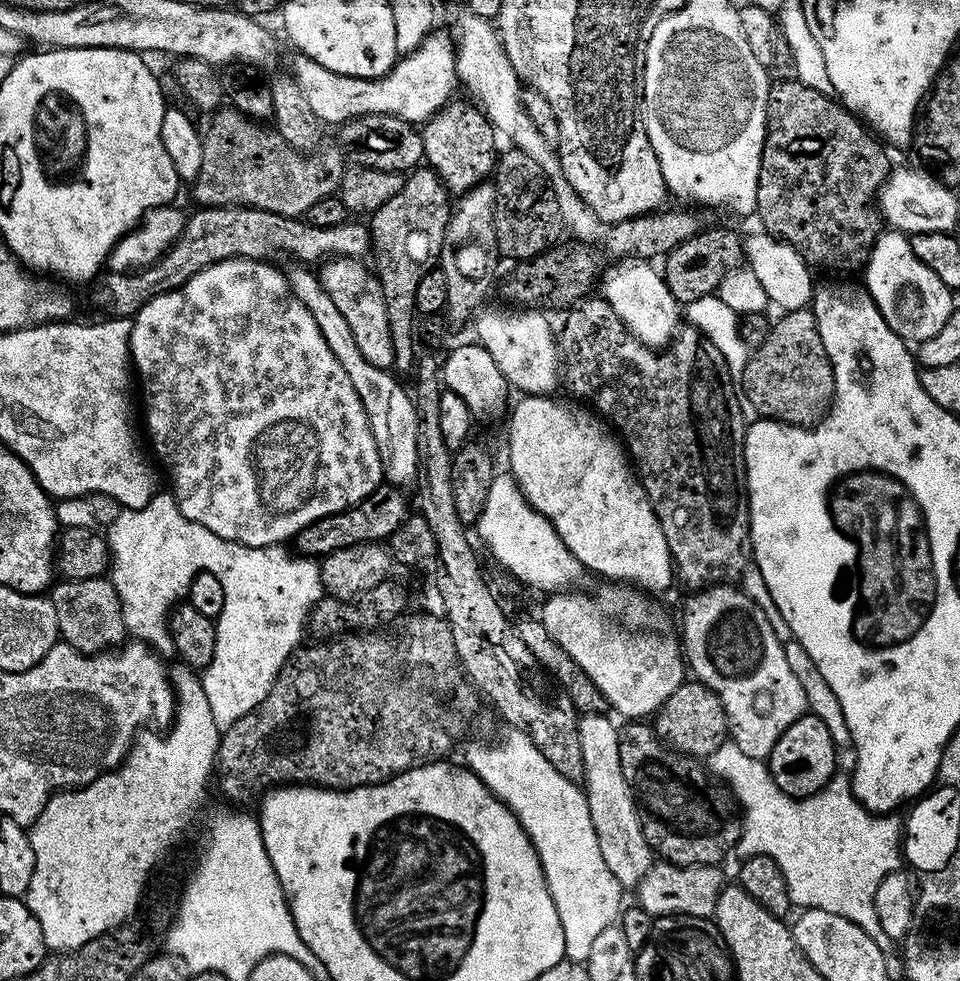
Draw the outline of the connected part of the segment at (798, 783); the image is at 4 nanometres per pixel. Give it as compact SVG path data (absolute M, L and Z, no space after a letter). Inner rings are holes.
M805 714L784 731L778 742L774 742L774 750L770 750L766 763L778 790L787 796L803 798L821 792L837 775L836 755L836 743L830 738L830 730L826 730L822 718Z

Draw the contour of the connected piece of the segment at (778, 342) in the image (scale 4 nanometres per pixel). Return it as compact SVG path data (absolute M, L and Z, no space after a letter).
M811 307L784 312L781 317L777 324L775 321L769 327L768 337L761 348L749 355L742 381L742 396L747 403L748 400L752 403L757 417L777 420L779 424L793 424L796 428L812 428L828 415L828 410L834 403L834 370L826 354L826 346L822 346L822 334Z

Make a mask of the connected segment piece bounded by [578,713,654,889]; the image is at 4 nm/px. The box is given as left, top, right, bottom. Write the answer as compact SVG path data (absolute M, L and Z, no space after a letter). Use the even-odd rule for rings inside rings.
M585 713L579 717L578 728L582 752L596 756L596 768L592 768L592 791L586 794L586 803L590 806L592 820L597 824L596 833L602 858L610 874L614 874L617 885L624 889L632 888L635 884L636 887L643 885L644 876L653 866L654 853L640 822L640 810L632 786L622 774L618 749L619 727L614 726L608 718L601 713ZM604 776L612 776L612 780L604 780ZM608 784L612 784L612 788L608 788ZM604 792L612 792L612 796L604 796Z

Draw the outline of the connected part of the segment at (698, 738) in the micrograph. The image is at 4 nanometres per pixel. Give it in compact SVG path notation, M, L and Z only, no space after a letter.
M695 678L680 684L678 690L674 690L670 698L666 698L659 712L655 713L654 727L656 735L668 747L697 758L712 756L714 750L718 750L718 746L726 743L730 736L726 710L718 694L714 694L714 690L710 690Z

